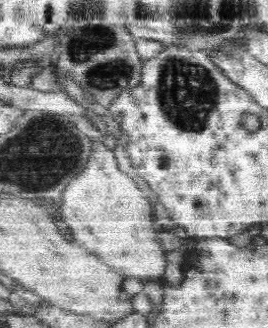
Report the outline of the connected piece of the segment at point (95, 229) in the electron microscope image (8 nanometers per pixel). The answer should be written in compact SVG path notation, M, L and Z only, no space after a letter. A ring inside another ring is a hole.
M93 141L85 166L79 178L74 178L67 186L61 208L61 218L71 226L75 240L85 248L95 248L91 252L99 254L105 264L125 277L161 282L169 264L168 250L159 241L162 229L155 222L155 204L150 196L139 188L134 177L121 170L115 152L102 142ZM103 250L109 250L109 256L103 256Z

